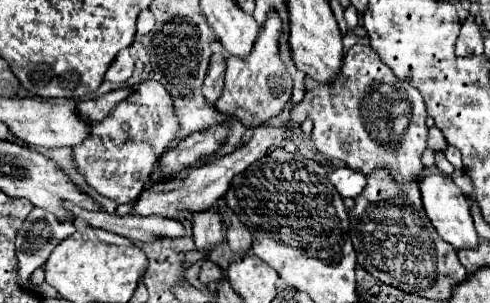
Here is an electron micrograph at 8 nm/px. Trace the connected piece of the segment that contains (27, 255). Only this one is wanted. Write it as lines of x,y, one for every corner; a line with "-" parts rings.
34,207
24,221
24,227
16,237
16,253
18,253
18,275
20,285
28,285
28,277
34,269
38,269
50,255
50,251
66,237
76,231
72,221
60,221
46,209

